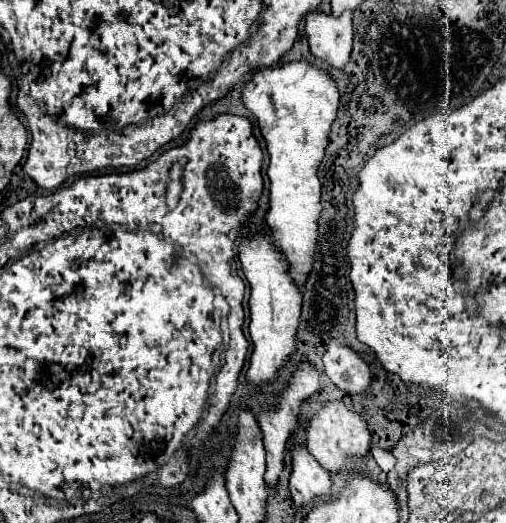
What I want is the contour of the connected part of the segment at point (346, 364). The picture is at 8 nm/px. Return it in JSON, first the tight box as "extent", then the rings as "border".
{"extent":[324,339,370,395],"border":[[[330,339],[324,353],[324,373],[348,395],[364,393],[370,385],[370,369],[348,345]]]}

